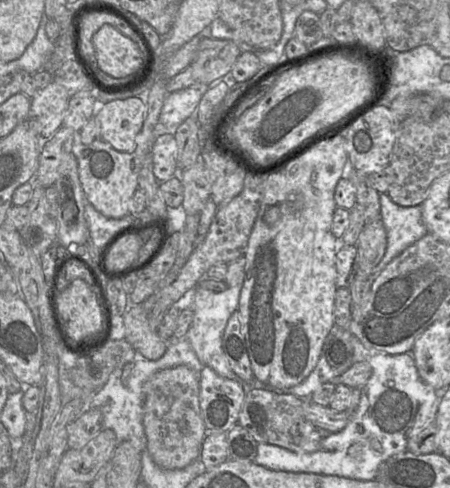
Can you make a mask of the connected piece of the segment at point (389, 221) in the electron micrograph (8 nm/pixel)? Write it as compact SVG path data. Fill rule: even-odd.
M386 193L380 194L379 204L386 231L386 248L383 257L367 277L373 281L396 256L428 233L420 206L398 206Z

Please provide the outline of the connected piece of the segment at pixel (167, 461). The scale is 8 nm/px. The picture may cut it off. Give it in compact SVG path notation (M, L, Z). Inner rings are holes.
M185 365L154 373L143 385L143 426L146 450L153 461L167 470L182 469L199 459L206 427L201 416L199 375Z

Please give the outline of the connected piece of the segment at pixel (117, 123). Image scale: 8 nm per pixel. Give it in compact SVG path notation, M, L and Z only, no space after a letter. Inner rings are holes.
M130 97L100 103L95 118L102 140L117 151L131 153L136 149L136 135L141 131L146 115L145 98Z

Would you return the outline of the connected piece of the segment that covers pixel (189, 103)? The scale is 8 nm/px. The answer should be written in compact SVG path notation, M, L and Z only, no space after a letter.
M196 83L167 94L159 118L160 123L168 128L167 134L174 135L177 128L194 114L208 87Z

